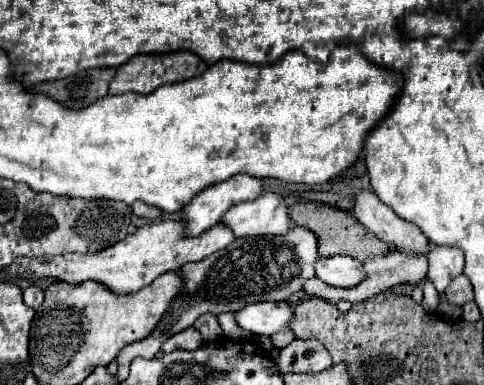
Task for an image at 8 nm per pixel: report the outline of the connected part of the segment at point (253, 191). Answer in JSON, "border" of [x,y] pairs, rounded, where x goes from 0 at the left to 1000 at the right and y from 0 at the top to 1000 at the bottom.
{"border":[[[488,455],[455,481],[438,481],[438,491],[421,491],[405,522],[393,522],[388,538],[380,538],[380,579],[388,610],[413,610],[426,595],[455,579],[459,558],[500,527],[529,517],[545,496],[541,465],[512,460],[512,455]]]}

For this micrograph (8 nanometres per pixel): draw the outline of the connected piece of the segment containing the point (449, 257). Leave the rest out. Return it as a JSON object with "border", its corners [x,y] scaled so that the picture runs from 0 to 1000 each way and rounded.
{"border":[[[897,642],[884,657],[884,725],[905,761],[917,761],[926,735],[959,699],[959,662],[942,642]]]}

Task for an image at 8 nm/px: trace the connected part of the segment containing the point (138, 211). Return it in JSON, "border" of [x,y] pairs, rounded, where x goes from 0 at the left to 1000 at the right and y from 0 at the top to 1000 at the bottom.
{"border":[[[281,522],[281,527],[273,532],[273,543],[277,543],[277,558],[281,558],[281,564],[302,569],[302,574],[318,574],[322,564],[331,564],[331,543],[322,543],[322,538],[314,538],[314,532],[302,532],[302,527],[289,527],[289,522]]]}

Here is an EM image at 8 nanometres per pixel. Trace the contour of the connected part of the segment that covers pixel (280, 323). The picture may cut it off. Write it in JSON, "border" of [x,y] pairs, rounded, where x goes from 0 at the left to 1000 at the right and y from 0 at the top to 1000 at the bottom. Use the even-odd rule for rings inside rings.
{"border":[[[545,782],[545,787],[521,787],[504,803],[488,808],[488,839],[508,855],[521,870],[566,870],[579,860],[599,855],[603,839],[603,797],[591,782]]]}

